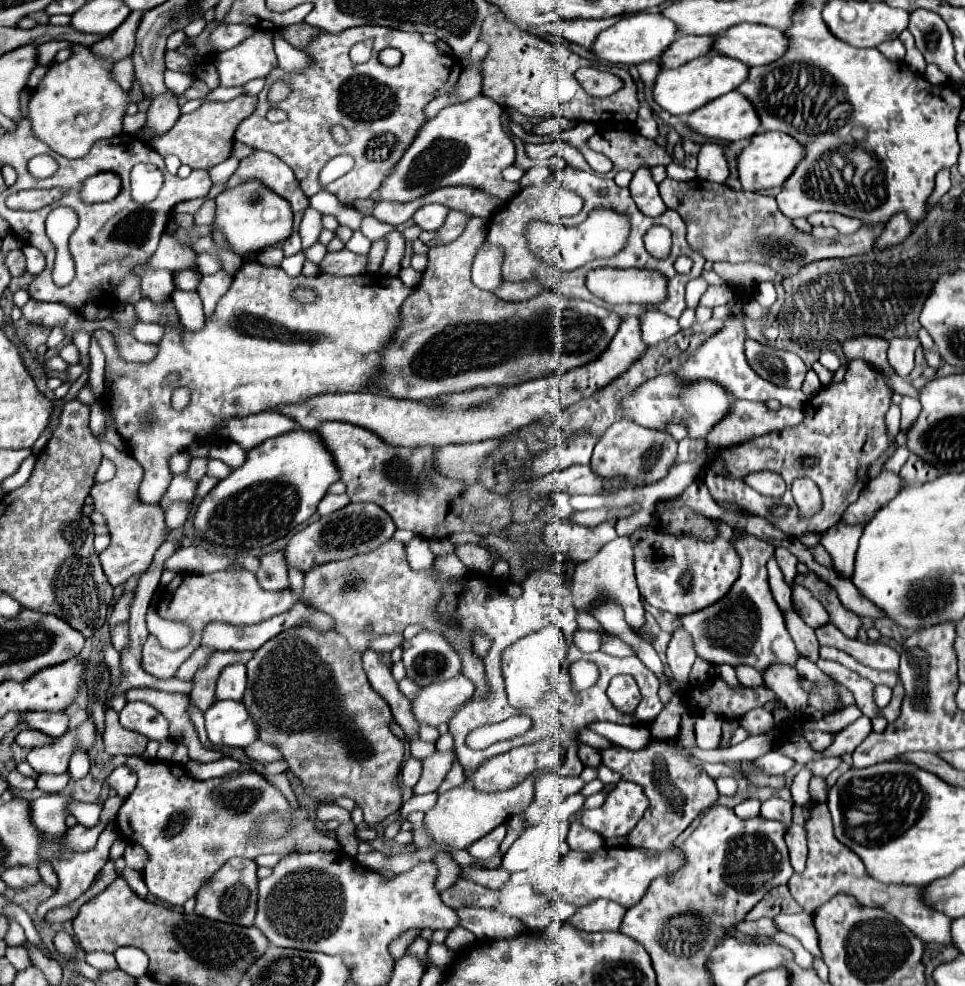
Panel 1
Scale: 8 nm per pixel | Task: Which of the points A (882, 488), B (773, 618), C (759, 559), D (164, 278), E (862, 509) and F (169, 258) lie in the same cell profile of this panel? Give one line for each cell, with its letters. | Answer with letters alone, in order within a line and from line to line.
A E
B C
D
F

